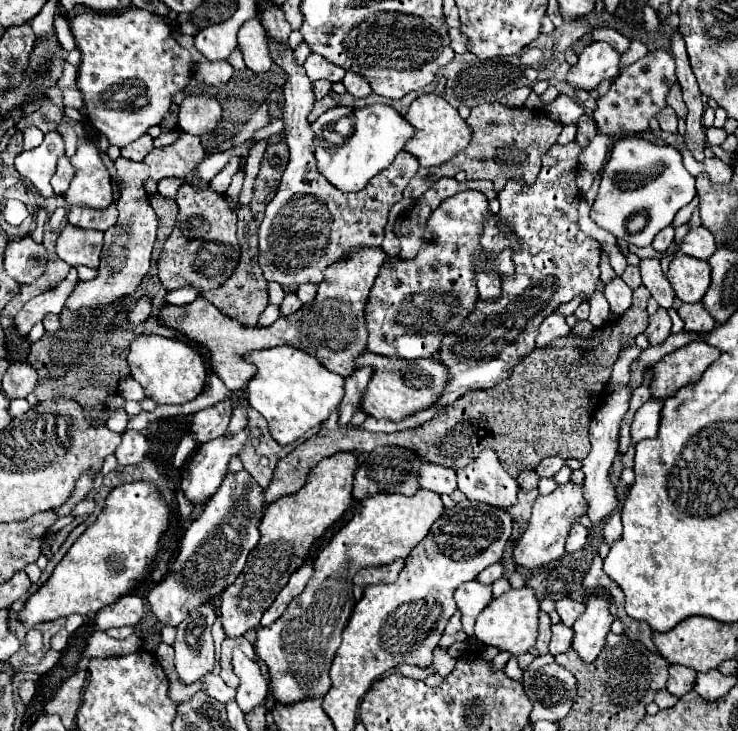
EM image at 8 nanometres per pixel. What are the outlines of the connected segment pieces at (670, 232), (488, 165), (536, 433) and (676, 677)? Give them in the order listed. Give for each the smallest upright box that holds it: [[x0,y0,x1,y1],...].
[[652,225,674,251],[404,101,560,199],[264,285,650,503],[666,665,696,697]]

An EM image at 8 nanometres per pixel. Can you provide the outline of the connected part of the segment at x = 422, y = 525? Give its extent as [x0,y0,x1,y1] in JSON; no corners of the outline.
[256,489,444,705]

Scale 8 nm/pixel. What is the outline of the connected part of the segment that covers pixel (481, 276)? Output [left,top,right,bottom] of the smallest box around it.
[476,267,502,301]

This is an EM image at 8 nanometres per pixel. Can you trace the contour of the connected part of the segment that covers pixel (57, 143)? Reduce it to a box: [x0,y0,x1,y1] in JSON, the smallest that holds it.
[14,131,64,197]

